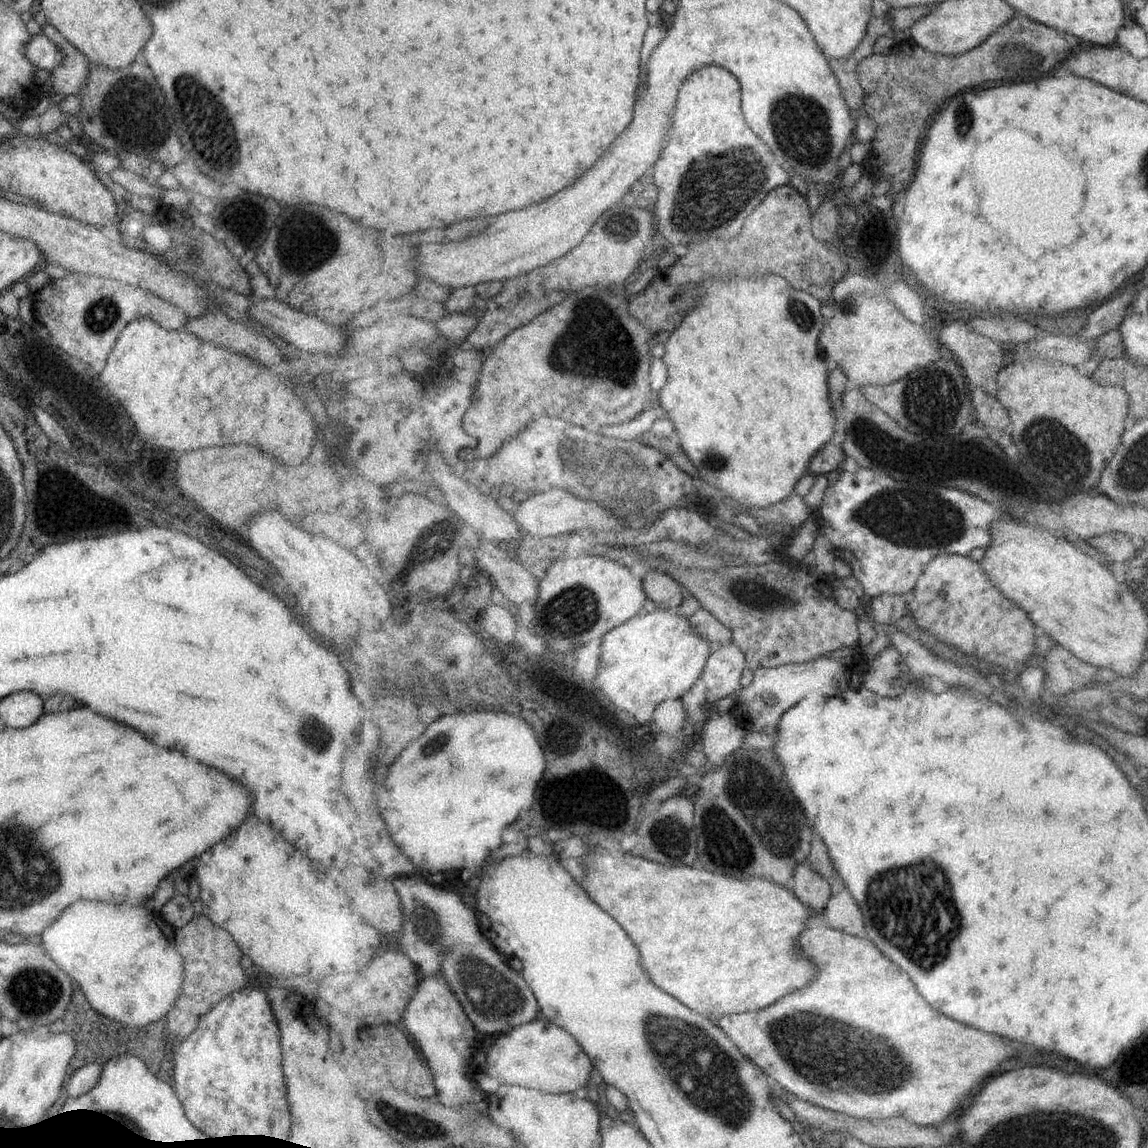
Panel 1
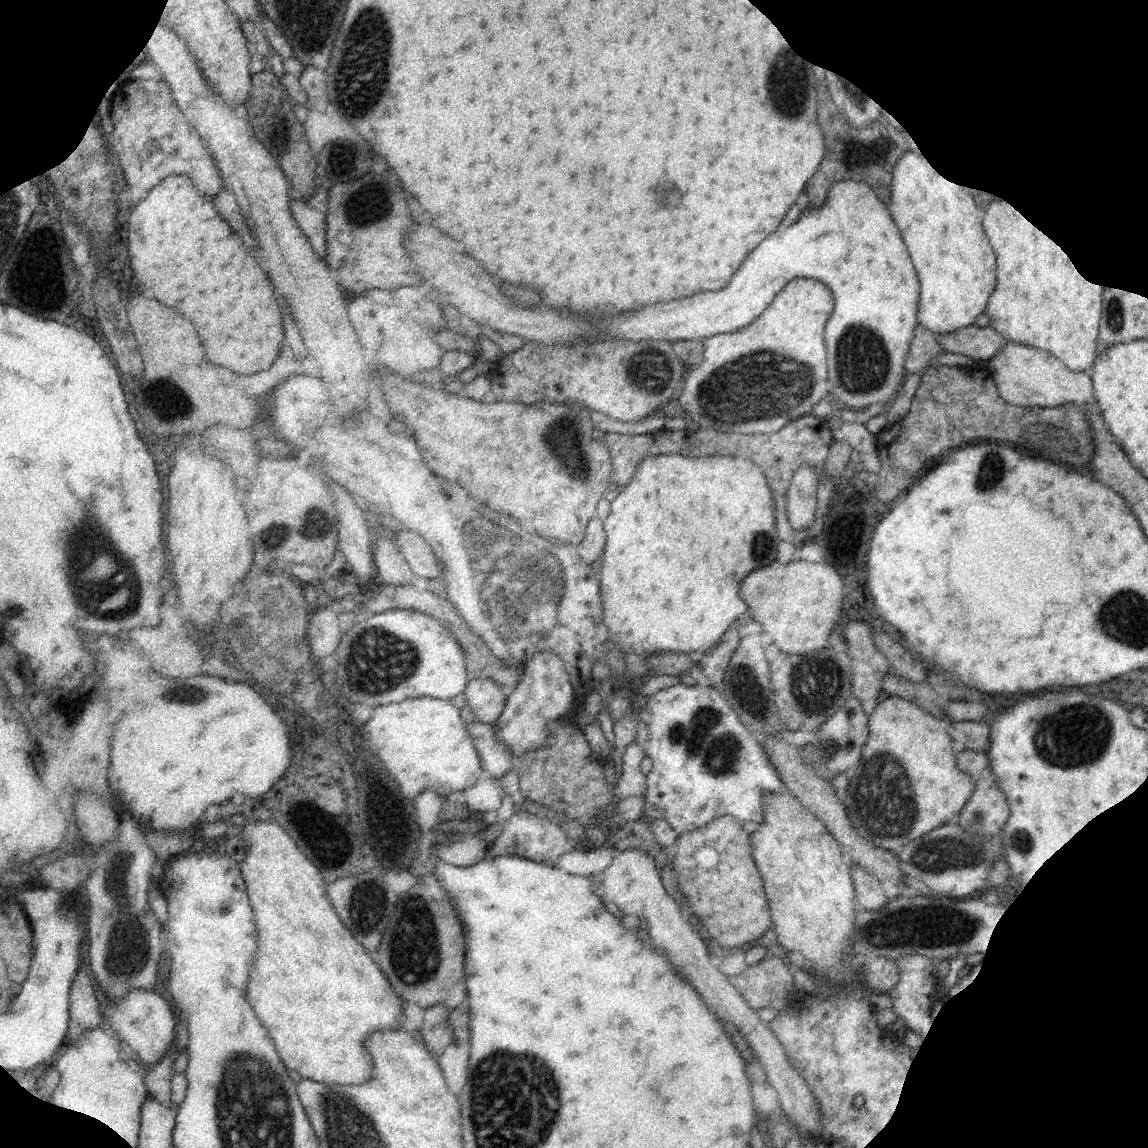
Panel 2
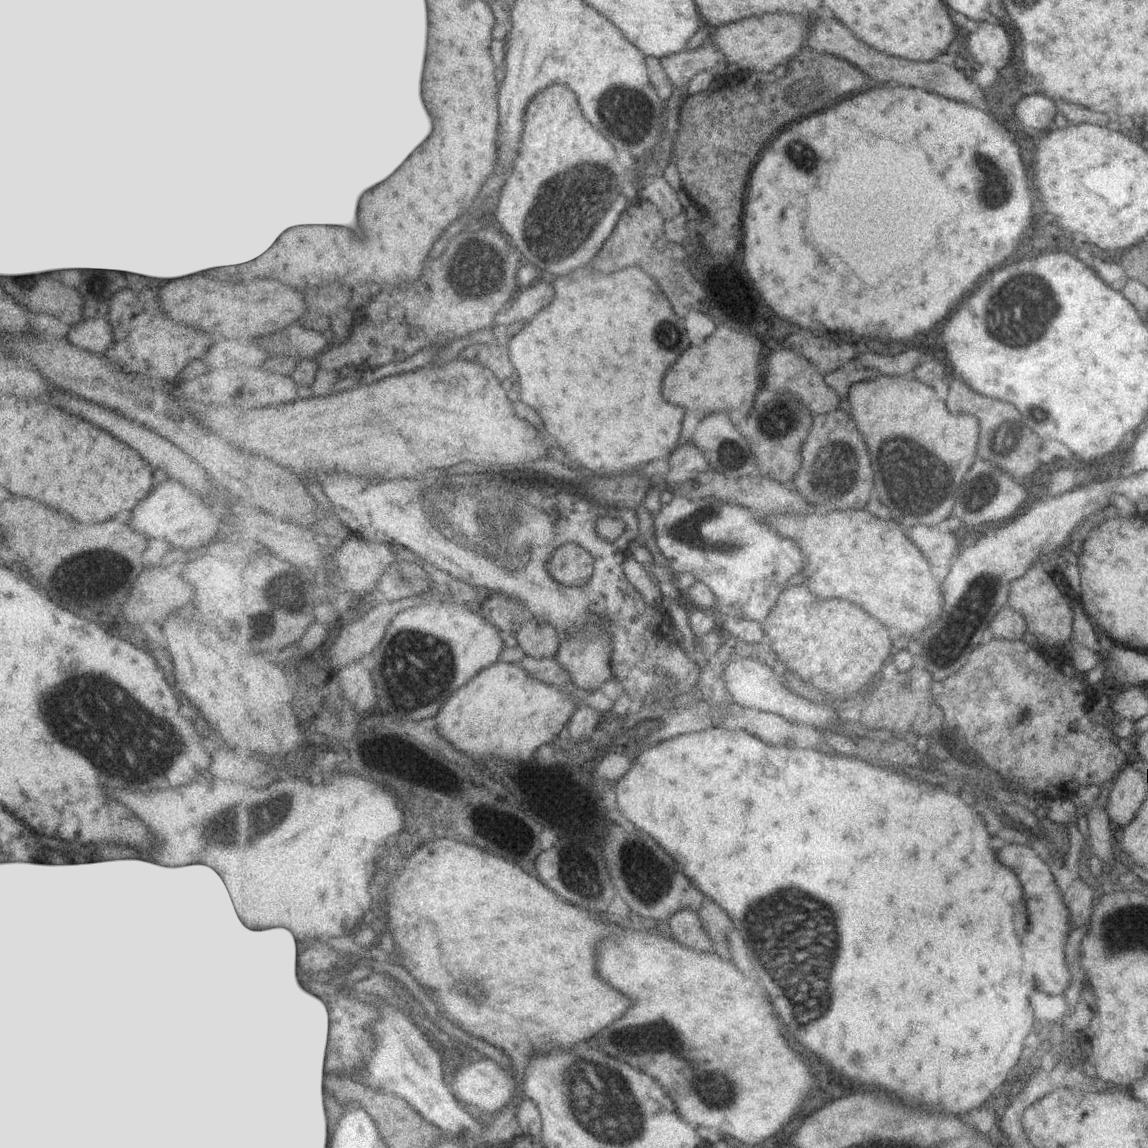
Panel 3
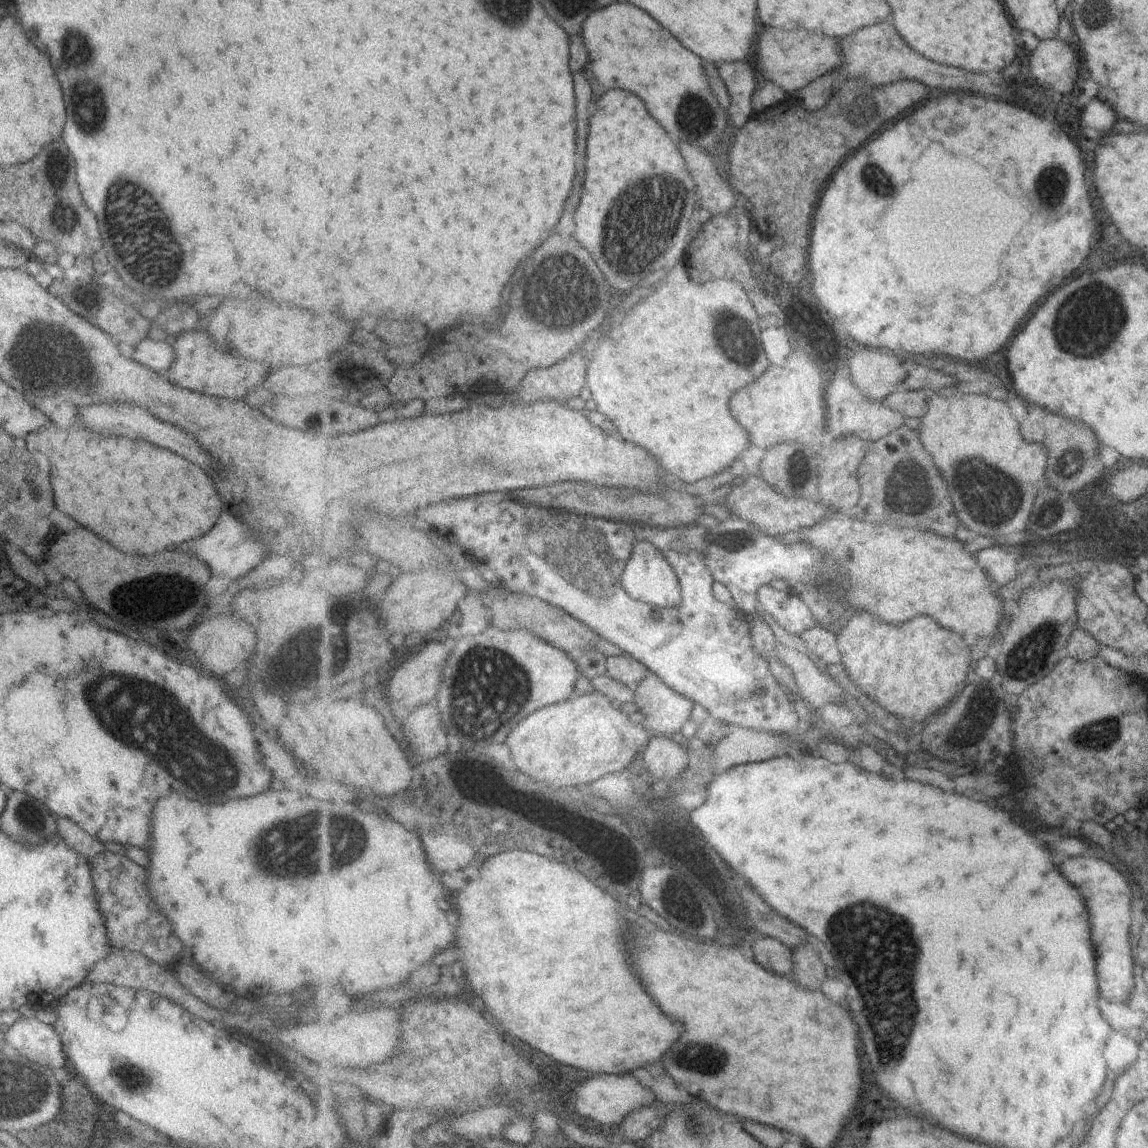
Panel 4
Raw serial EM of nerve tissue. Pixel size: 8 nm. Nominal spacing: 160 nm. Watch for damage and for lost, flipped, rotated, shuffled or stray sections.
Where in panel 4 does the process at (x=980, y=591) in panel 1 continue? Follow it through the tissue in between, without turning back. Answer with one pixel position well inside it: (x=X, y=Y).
(x=917, y=669)

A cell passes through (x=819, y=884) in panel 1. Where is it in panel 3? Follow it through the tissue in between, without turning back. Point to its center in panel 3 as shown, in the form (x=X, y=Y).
(x=687, y=928)

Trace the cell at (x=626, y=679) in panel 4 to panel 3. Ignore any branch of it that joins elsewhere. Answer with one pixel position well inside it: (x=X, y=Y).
(x=536, y=639)

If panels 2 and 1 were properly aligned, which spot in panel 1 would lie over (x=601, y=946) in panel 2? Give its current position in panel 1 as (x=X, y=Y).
(x=897, y=742)

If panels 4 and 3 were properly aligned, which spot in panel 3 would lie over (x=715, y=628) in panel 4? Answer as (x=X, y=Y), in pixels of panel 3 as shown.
(x=634, y=614)

